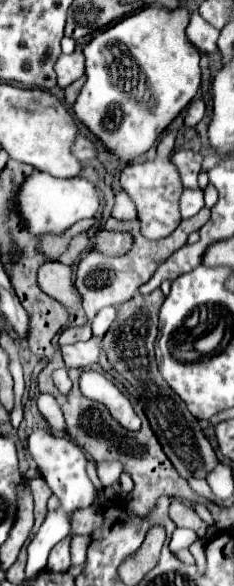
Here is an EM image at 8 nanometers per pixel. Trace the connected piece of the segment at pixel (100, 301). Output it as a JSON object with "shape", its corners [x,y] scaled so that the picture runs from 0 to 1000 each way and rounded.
{"shape":[[[859,355],[850,365],[833,365],[825,372],[808,375],[782,375],[748,396],[731,396],[722,403],[688,406],[688,410],[628,410],[611,399],[603,399],[603,386],[585,375],[568,379],[500,379],[491,372],[466,372],[457,375],[457,392],[543,392],[568,399],[577,413],[568,413],[568,423],[534,433],[534,437],[509,437],[509,440],[449,440],[440,433],[423,430],[380,430],[346,440],[338,447],[338,457],[329,457],[329,495],[346,498],[346,509],[355,509],[355,526],[363,526],[363,536],[380,543],[380,553],[397,549],[397,543],[415,539],[415,532],[449,522],[509,522],[526,515],[543,515],[551,509],[568,509],[568,502],[585,498],[585,491],[603,485],[620,485],[654,468],[662,461],[748,430],[765,427],[791,413],[799,413],[799,403],[816,396],[842,396],[876,379],[893,375],[893,355]]]}

